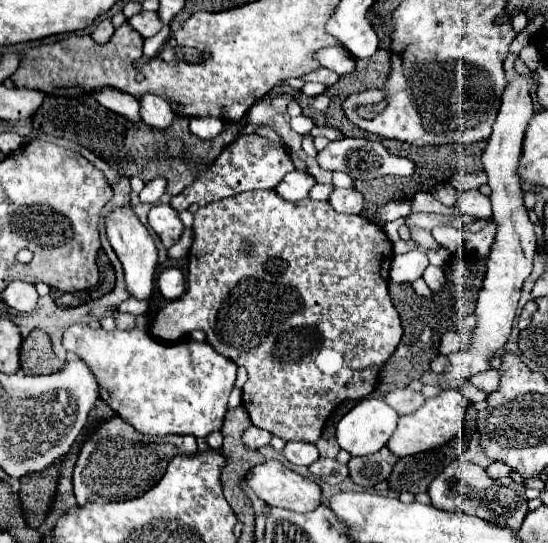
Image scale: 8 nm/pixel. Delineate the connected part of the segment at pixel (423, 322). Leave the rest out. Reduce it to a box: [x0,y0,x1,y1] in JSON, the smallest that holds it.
[372,252,486,398]

